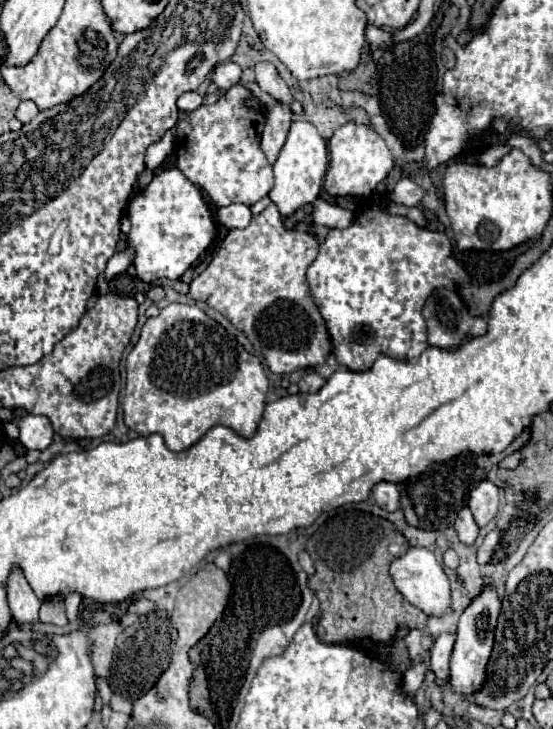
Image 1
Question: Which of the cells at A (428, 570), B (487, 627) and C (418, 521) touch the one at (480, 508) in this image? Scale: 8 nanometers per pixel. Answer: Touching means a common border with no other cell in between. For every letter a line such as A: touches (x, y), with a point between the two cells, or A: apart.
A: apart
B: apart
C: touches (473, 488)

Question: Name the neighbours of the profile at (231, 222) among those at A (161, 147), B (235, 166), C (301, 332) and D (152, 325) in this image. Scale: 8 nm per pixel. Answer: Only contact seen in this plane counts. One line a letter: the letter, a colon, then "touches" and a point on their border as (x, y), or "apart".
A: apart
B: touches (232, 204)
C: touches (242, 228)
D: apart

